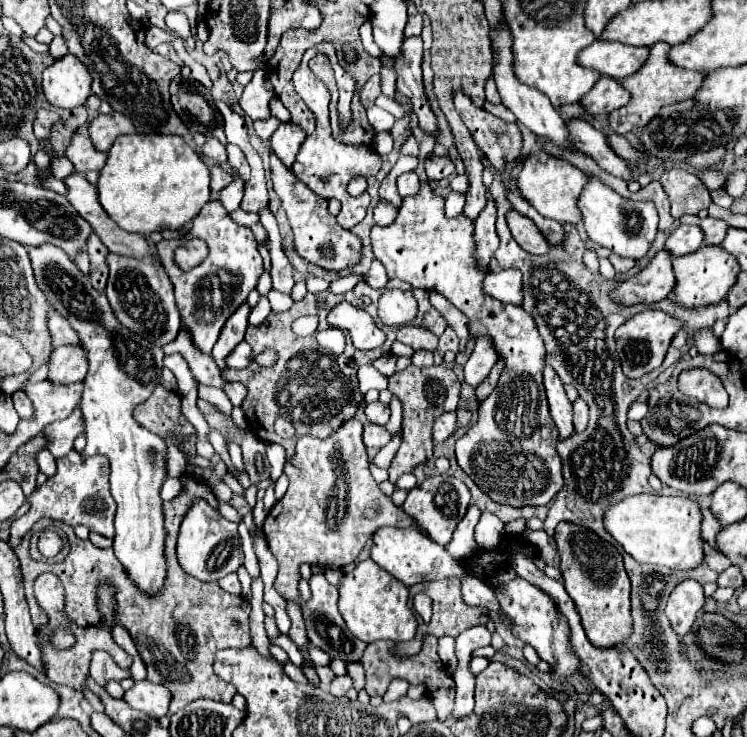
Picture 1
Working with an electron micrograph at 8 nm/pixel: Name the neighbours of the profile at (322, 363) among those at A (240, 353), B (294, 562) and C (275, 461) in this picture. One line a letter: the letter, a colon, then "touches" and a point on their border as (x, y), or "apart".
A: touches (242, 368)
B: touches (316, 437)
C: touches (279, 444)

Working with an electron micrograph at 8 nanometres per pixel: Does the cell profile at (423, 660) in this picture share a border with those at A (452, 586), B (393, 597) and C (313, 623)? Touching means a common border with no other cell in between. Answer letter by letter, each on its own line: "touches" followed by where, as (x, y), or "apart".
A: touches (414, 654)
B: touches (380, 640)
C: touches (363, 652)

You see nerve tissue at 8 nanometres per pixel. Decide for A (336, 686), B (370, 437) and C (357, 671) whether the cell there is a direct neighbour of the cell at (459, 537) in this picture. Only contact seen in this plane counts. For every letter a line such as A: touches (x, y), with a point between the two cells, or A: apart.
A: apart
B: apart
C: apart

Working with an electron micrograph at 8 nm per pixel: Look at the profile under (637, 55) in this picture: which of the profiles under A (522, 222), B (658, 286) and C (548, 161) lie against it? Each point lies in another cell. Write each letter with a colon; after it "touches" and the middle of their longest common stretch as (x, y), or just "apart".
A: apart
B: apart
C: apart

